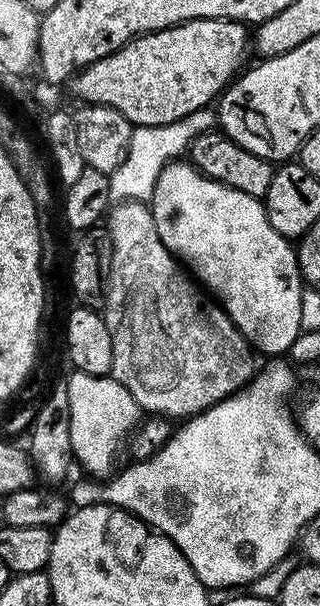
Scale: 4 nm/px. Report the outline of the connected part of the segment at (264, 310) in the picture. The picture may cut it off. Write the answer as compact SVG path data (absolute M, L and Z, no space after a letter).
M173 162L167 164L158 174L156 185L152 188L150 207L152 217L154 218L154 226L158 230L158 238L160 241L171 250L173 256L180 261L181 265L219 301L224 311L228 313L229 318L234 322L237 330L248 339L253 349L255 349L257 353L265 352L265 357L268 358L276 358L281 354L287 353L288 347L292 345L294 338L298 338L298 334L302 330L300 326L300 296L302 291L300 268L296 264L296 253L293 245L285 240L282 234L278 234L278 230L274 230L274 226L270 226L268 215L264 213L263 203L255 196L242 194L242 190L234 190L222 182L211 180L209 176L204 176L198 169L193 168L191 163Z

